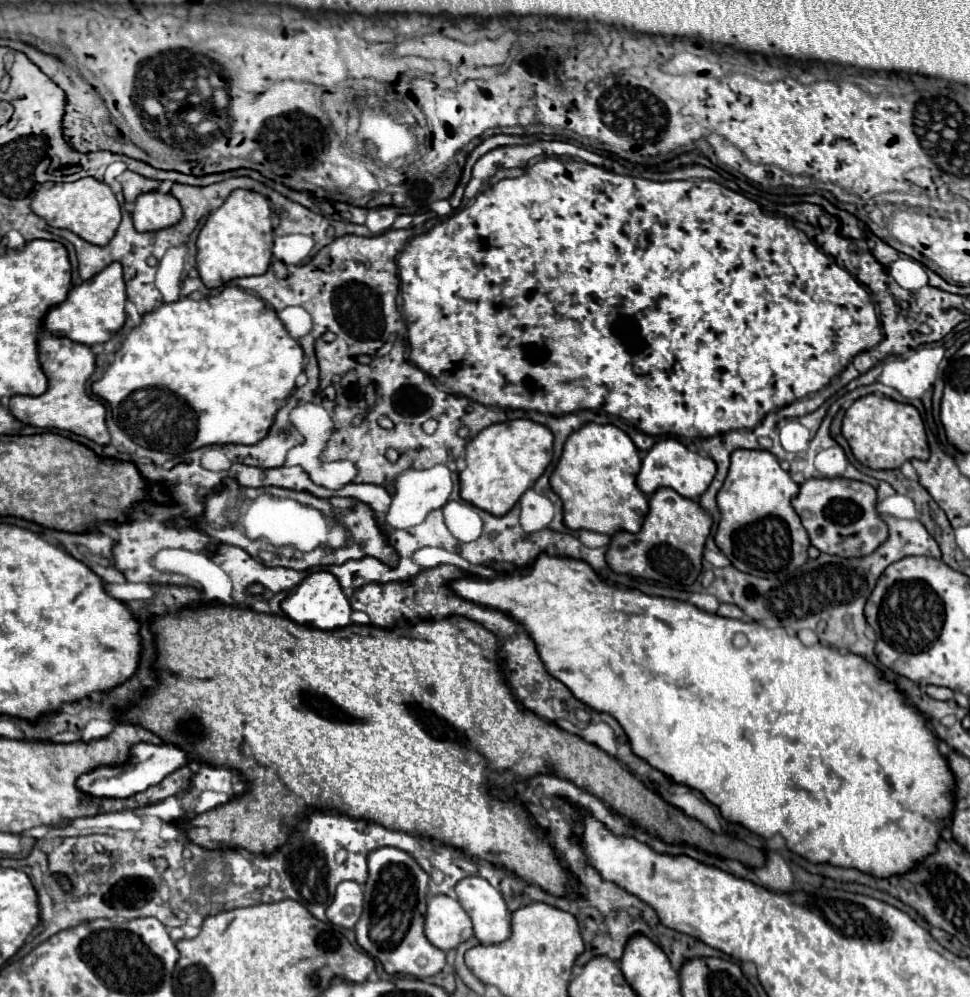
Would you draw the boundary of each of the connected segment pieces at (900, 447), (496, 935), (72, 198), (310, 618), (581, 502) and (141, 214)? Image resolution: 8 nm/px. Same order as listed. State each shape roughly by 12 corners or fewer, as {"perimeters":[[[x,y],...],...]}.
{"perimeters":[[[886,396],[858,398],[842,434],[872,470],[928,460],[920,412]],[[488,880],[454,890],[482,944],[510,938],[510,912]],[[94,178],[42,184],[32,212],[106,246],[120,204]],[[326,570],[282,602],[290,620],[320,630],[350,624],[350,600]],[[586,424],[550,476],[564,524],[636,534],[650,510],[640,456]],[[172,194],[136,198],[132,218],[138,232],[156,232],[182,220]]]}

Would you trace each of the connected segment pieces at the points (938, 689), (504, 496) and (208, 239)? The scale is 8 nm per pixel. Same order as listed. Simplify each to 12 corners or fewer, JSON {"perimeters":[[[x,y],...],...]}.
{"perimeters":[[[928,686],[926,694],[936,700],[954,700],[954,692],[942,686]],[[532,420],[484,428],[466,446],[462,500],[508,514],[552,462]],[[234,190],[196,246],[206,288],[264,274],[272,206]]]}

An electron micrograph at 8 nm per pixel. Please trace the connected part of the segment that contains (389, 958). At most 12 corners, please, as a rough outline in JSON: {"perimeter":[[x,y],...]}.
{"perimeter":[[398,848],[368,856],[356,942],[390,976],[436,976],[428,874]]}

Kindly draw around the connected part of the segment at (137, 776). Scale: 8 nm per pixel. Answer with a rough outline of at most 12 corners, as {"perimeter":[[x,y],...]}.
{"perimeter":[[174,744],[132,748],[130,760],[82,774],[96,798],[130,798],[188,764]]}

